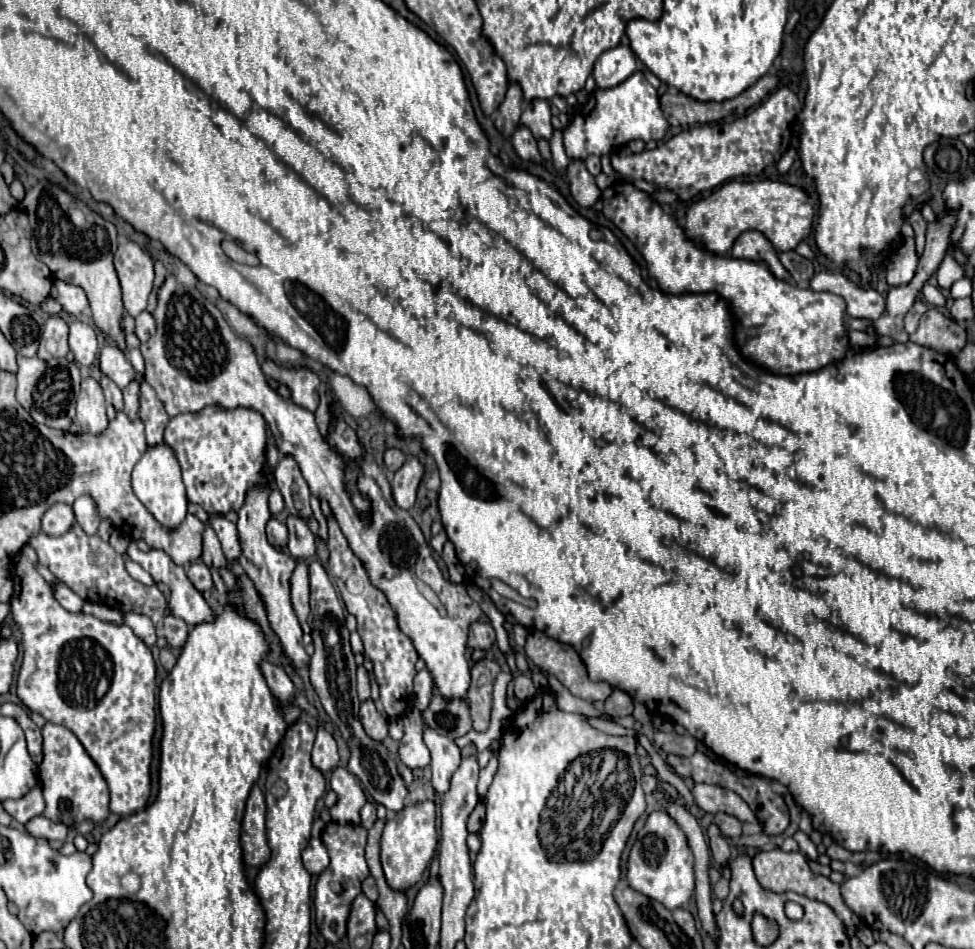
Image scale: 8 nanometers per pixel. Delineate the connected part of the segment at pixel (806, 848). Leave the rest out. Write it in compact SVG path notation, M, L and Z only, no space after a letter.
M798 830L796 834L794 834L794 838L796 838L796 842L798 842L798 846L800 846L800 850L810 858L810 860L816 860L818 858L818 852L816 852L816 846L814 846L814 842L808 838L808 834L804 834L802 830Z

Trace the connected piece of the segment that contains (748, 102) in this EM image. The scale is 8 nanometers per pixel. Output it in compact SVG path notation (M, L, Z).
M762 76L754 86L750 86L740 96L726 102L698 102L682 92L678 92L676 100L664 108L664 114L672 126L692 126L692 124L710 124L720 122L728 116L740 116L754 104L758 104L774 86L776 76Z

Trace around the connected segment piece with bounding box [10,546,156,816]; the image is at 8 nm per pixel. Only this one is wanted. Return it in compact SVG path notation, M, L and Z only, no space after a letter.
M24 546L12 558L12 614L22 630L24 660L16 680L18 698L30 712L42 714L48 722L66 726L84 744L110 788L110 812L128 816L144 810L150 800L152 736L156 728L156 662L150 648L126 624L104 622L92 614L68 612L52 596L50 584L36 572L36 554Z

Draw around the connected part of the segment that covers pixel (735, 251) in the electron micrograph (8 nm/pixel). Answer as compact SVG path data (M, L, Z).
M754 230L744 232L734 242L734 246L730 250L730 256L750 260L750 262L760 262L762 260L778 280L786 280L790 276L786 272L786 268L780 264L778 252L772 248L772 244L760 232L754 232Z

